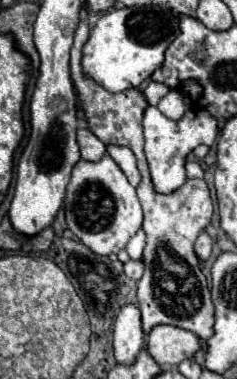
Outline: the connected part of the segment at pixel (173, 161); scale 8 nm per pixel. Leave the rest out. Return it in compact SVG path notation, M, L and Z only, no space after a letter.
M148 107L144 111L144 153L148 159L152 183L156 191L160 193L172 193L178 189L188 177L186 177L186 157L200 145L208 143L212 145L218 137L218 123L216 117L210 115L204 109L190 109L184 113L180 121L172 121L166 115L162 115L156 107Z

